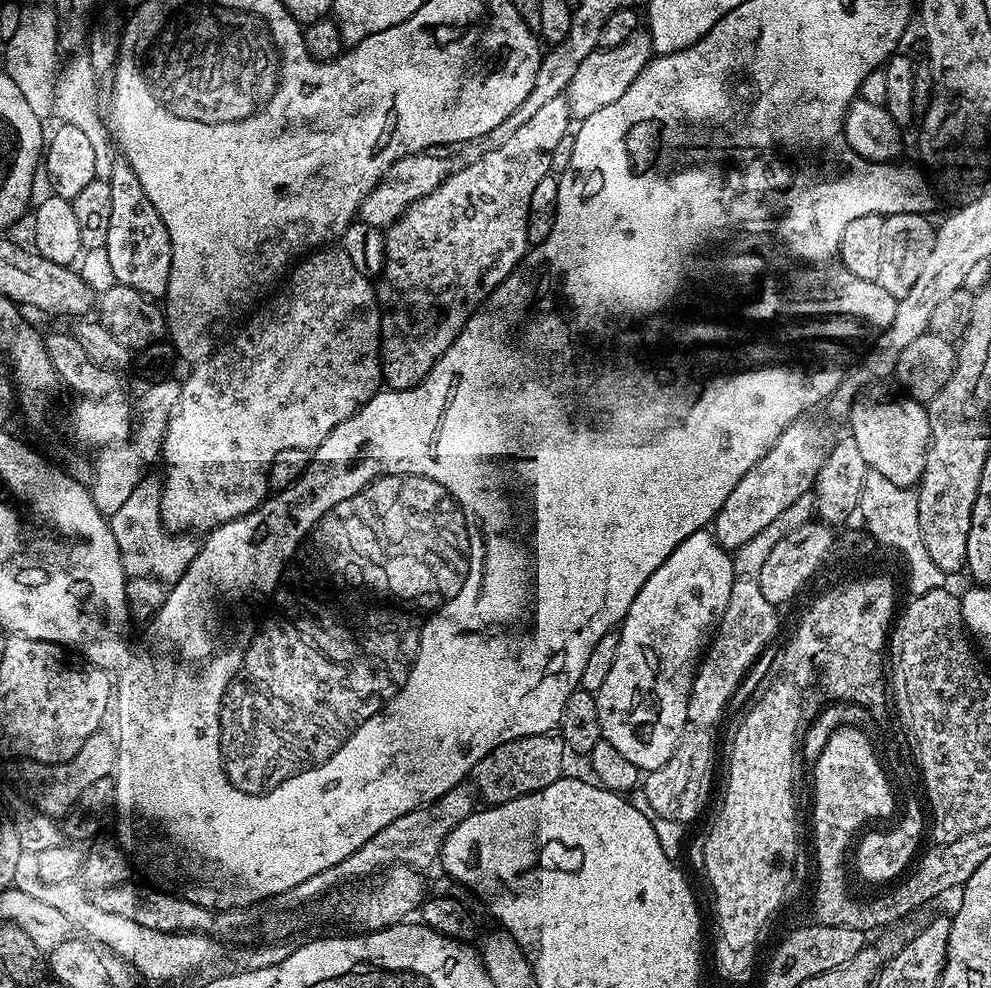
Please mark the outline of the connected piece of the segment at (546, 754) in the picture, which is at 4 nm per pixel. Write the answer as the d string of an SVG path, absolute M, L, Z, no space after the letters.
M556 734L514 736L510 742L496 744L486 758L475 761L470 769L470 784L485 805L505 804L514 798L534 794L561 779L564 772L564 741Z

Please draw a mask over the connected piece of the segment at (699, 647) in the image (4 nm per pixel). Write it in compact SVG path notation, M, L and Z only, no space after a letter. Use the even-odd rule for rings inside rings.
M711 531L695 532L673 550L670 558L666 558L666 562L662 562L654 574L650 574L646 586L638 590L638 598L634 598L624 623L619 625L620 641L614 667L606 682L602 682L602 686L594 693L598 722L603 740L610 742L610 746L634 762L641 773L647 774L662 767L670 754L674 754L678 742L689 727L687 702L696 669L726 610L726 602L730 602L732 581L734 566L729 549L719 544Z

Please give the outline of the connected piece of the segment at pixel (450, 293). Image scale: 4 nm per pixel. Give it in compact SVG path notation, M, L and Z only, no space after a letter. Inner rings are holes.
M567 95L554 98L551 102L546 102L546 106L542 106L542 110L534 113L534 118L530 118L530 122L526 122L519 130L515 131L510 138L506 138L506 142L502 142L502 146L498 146L489 152L480 152L477 160L469 162L465 168L457 167L451 176L447 176L438 186L438 190L434 190L430 194L426 194L426 198L418 198L418 202L414 202L406 209L394 223L384 232L384 245L386 246L386 262L384 263L384 271L378 280L378 299L380 301L380 327L382 329L382 339L380 342L380 370L382 380L389 389L398 388L415 388L428 377L428 372L434 366L434 362L438 362L438 358L442 358L442 354L446 354L446 350L454 342L454 338L458 338L458 334L466 326L466 322L484 303L484 299L494 289L504 281L509 274L517 271L521 260L524 259L529 251L528 243L528 215L530 214L530 198L534 195L534 190L538 186L538 182L542 182L542 178L546 178L551 173L551 155L554 146L561 141L562 136L570 132L570 126L573 123L572 111L568 105Z

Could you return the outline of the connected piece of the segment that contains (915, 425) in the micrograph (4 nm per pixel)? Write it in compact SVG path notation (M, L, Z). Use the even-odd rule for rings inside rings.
M884 396L881 400L857 399L852 405L850 421L852 428L850 434L855 442L858 442L863 461L869 469L878 471L883 477L890 479L896 486L915 489L920 483L922 474L926 470L926 450L928 449L928 439L930 438L930 422L927 407L921 401L911 398L904 400L891 400Z

